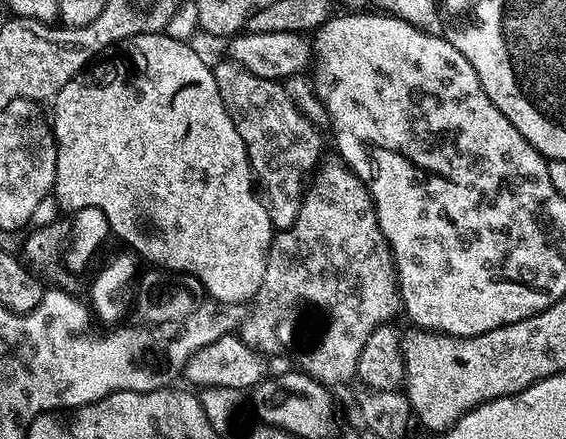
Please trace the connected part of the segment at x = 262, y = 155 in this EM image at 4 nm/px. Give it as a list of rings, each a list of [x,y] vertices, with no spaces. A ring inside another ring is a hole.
[[[230,59],[214,62],[213,72],[225,111],[229,111],[229,119],[233,119],[233,127],[237,127],[237,135],[241,135],[241,143],[247,148],[254,180],[263,184],[272,226],[276,230],[293,227],[309,188],[308,178],[321,165],[322,135],[295,106],[294,99],[287,94],[286,84],[261,79],[261,75],[253,75],[241,63]]]

